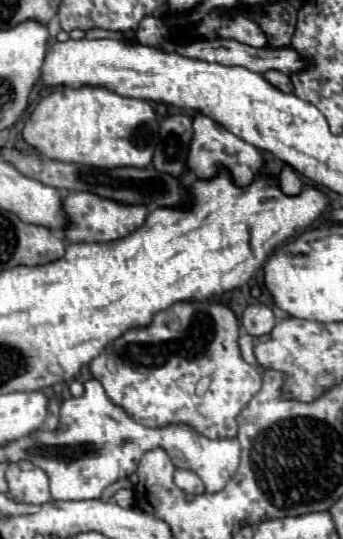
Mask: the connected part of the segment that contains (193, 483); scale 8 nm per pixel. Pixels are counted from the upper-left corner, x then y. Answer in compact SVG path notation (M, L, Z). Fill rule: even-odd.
M176 469L174 473L174 483L186 491L186 493L196 493L200 495L204 491L204 483L200 481L200 477L194 471L186 471L186 469Z

